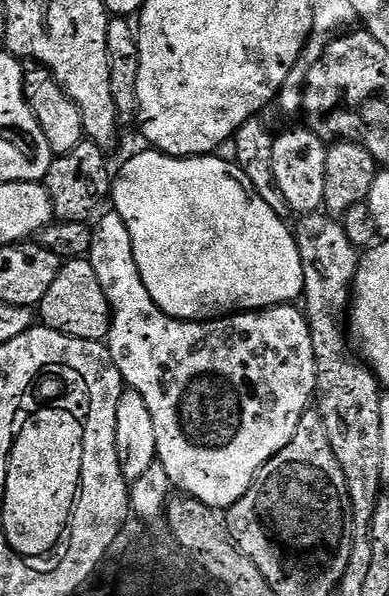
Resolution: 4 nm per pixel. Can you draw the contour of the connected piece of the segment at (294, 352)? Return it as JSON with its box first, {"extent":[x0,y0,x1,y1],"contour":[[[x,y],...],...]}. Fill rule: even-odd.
{"extent":[87,209,317,509],"contour":[[[112,209],[106,211],[93,227],[87,258],[109,302],[111,322],[107,346],[111,357],[124,386],[139,393],[151,413],[157,462],[167,469],[174,488],[214,509],[234,507],[243,493],[251,489],[259,469],[295,437],[299,421],[314,402],[317,358],[306,312],[300,306],[286,305],[204,321],[176,319],[163,313],[163,309],[151,301],[151,293],[147,293],[147,285],[143,285],[143,277],[139,277],[131,233],[127,233],[123,217]]]}

